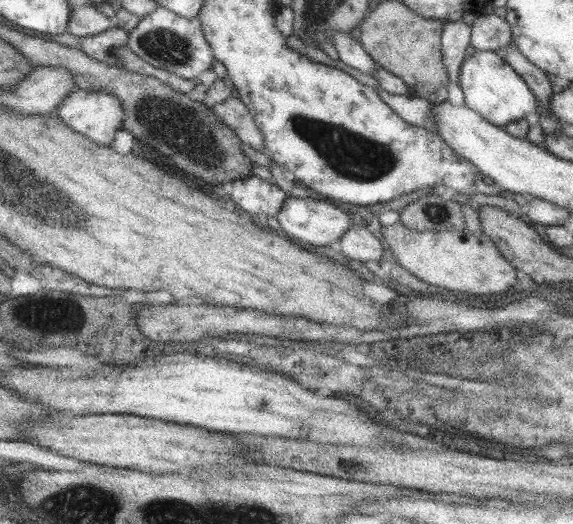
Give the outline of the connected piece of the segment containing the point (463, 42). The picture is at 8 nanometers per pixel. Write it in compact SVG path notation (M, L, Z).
M461 20L446 22L440 35L440 52L448 79L458 81L460 65L470 43L470 27Z

